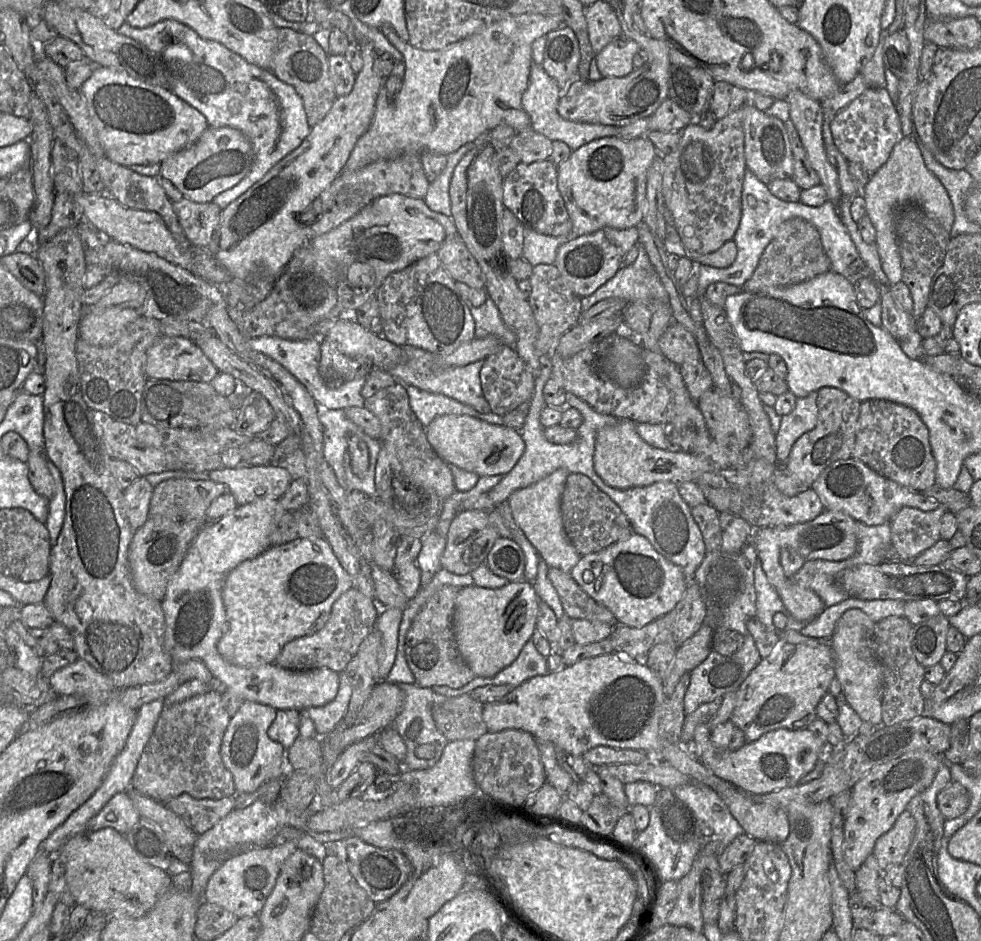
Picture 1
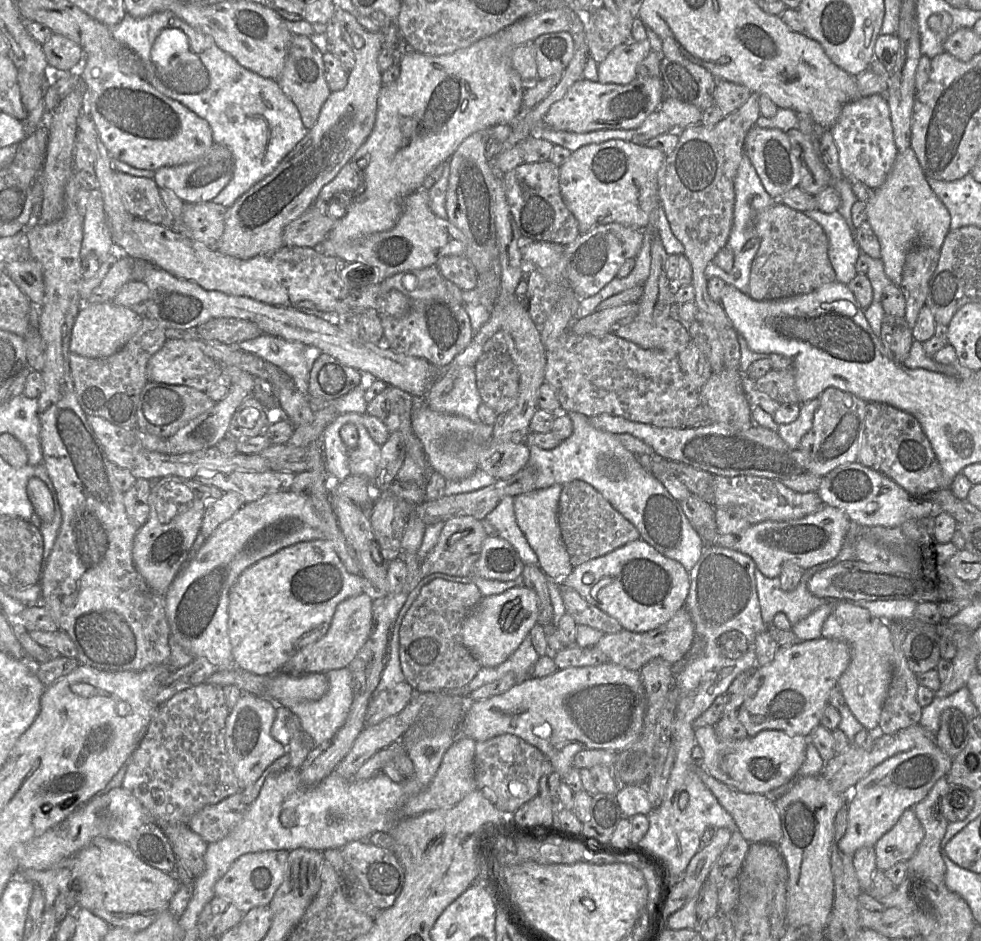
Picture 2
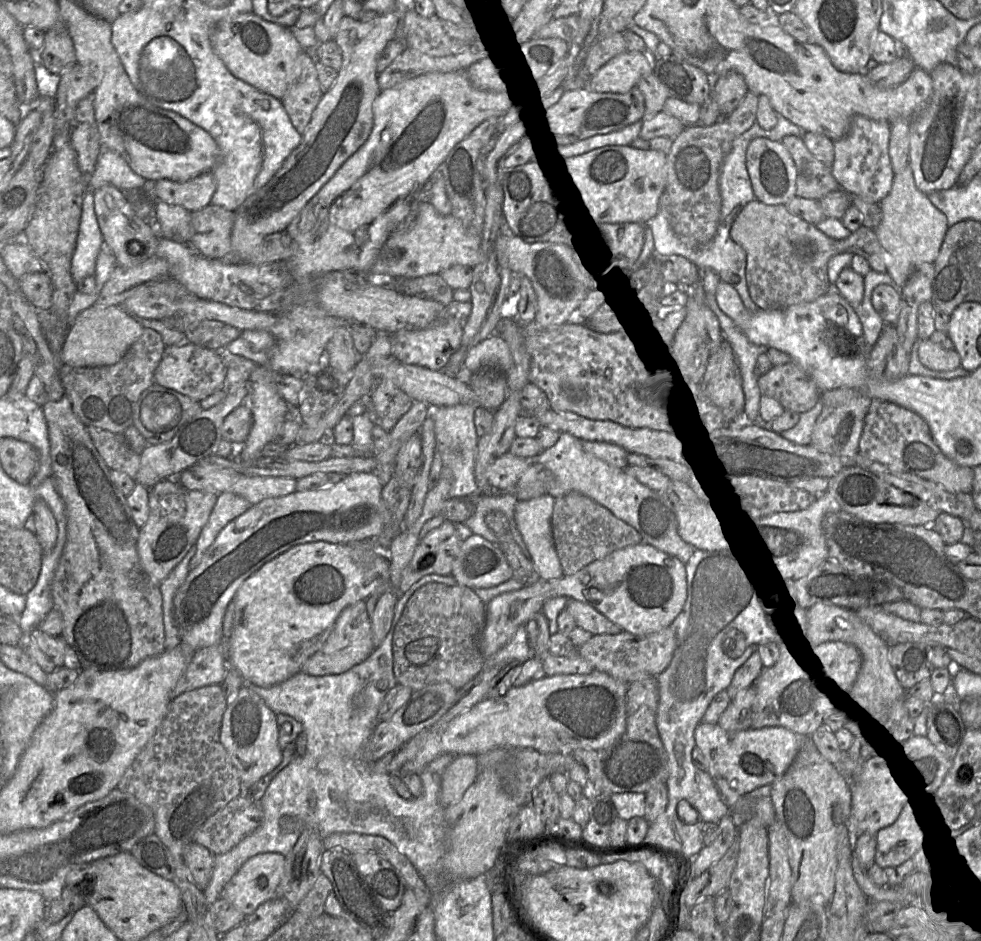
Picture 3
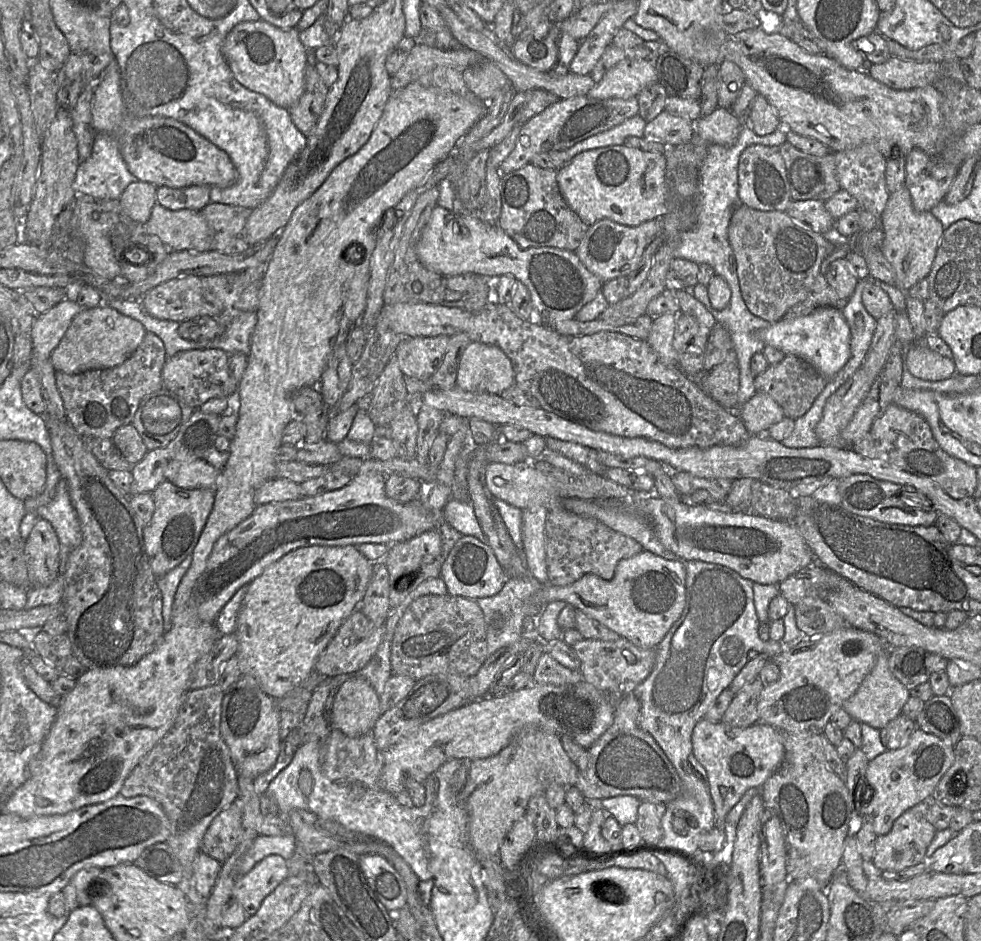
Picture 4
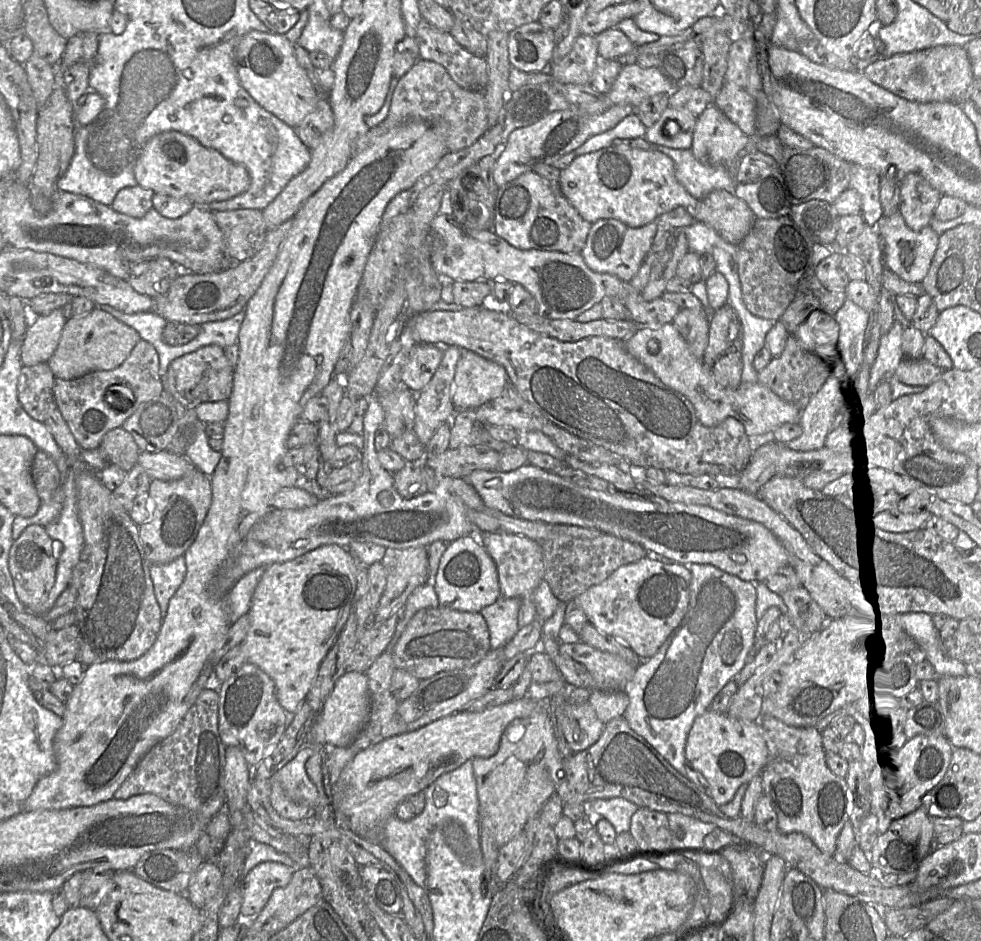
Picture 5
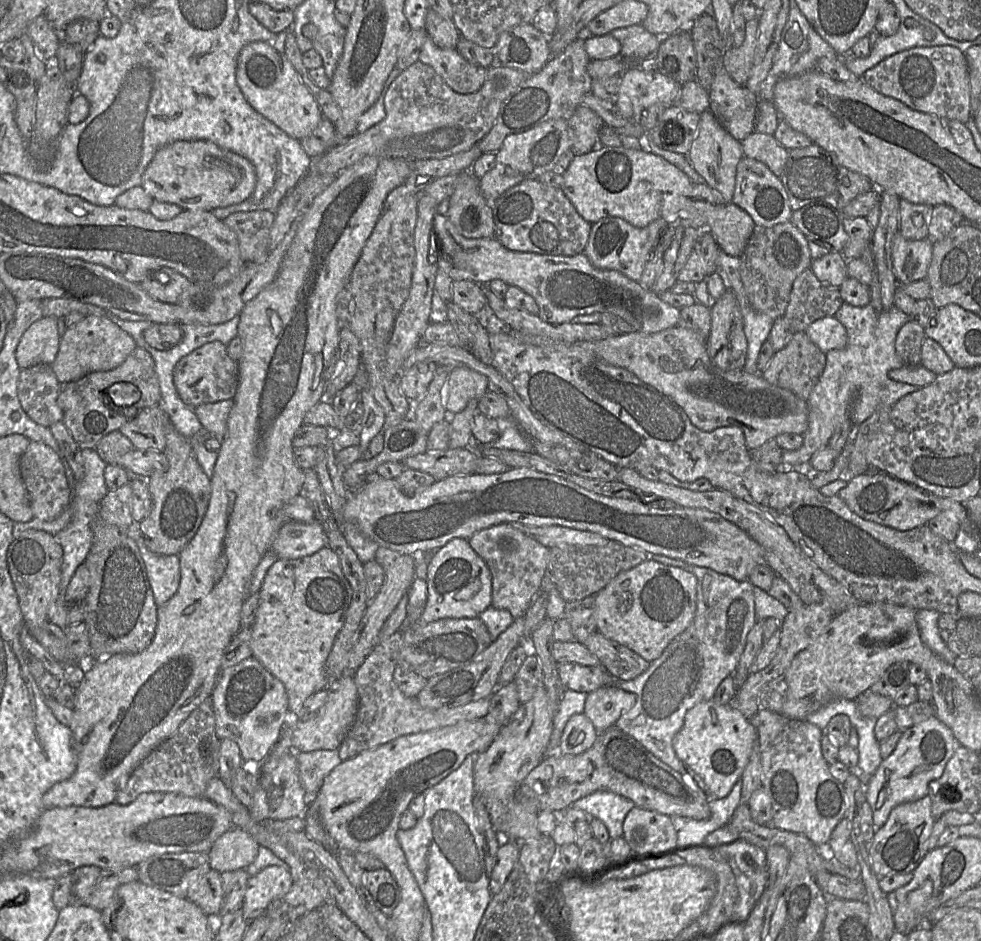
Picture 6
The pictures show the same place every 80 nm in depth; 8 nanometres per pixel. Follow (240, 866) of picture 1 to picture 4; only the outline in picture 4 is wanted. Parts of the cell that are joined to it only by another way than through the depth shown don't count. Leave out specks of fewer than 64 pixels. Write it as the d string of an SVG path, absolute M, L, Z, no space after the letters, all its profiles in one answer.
M269 855L236 880L232 898L241 904L247 917L252 916L264 899L288 877L288 862L279 855Z

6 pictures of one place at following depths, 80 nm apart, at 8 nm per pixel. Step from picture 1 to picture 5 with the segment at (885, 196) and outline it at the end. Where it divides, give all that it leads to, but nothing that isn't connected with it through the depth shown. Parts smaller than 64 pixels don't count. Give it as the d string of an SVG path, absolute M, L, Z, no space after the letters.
M899 210L888 217L883 216L876 225L883 240L884 265L904 281L922 283L928 274L940 235L930 225L920 231L911 230Z

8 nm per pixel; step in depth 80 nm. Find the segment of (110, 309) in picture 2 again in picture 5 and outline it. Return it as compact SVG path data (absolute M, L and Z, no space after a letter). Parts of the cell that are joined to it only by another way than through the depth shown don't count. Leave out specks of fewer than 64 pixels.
M96 307L91 312L68 319L60 341L48 364L55 378L72 380L93 371L107 371L119 367L141 340L138 332Z

